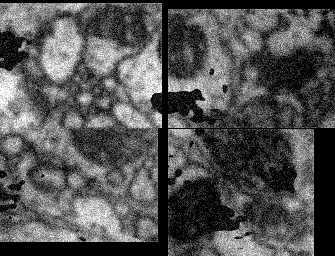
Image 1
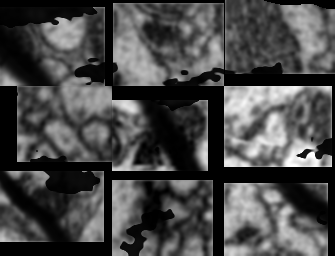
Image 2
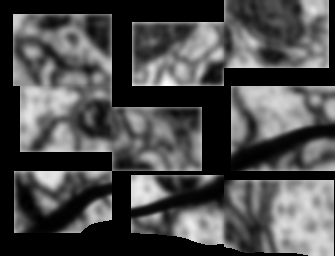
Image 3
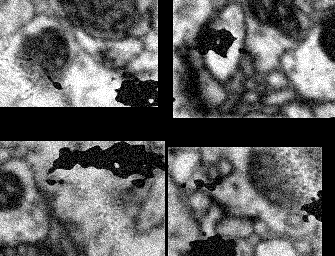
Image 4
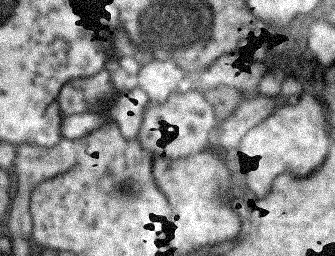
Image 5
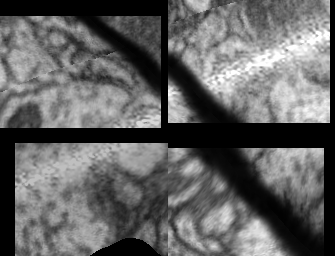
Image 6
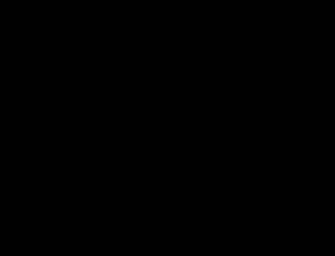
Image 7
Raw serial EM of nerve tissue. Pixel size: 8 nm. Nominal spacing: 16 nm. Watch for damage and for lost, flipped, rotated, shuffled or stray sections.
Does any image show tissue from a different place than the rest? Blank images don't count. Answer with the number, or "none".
5

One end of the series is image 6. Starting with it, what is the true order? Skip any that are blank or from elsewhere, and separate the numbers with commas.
6, 4, 3, 2, 1

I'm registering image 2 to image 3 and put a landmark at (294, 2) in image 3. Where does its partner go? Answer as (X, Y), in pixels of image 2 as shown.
(292, 42)

